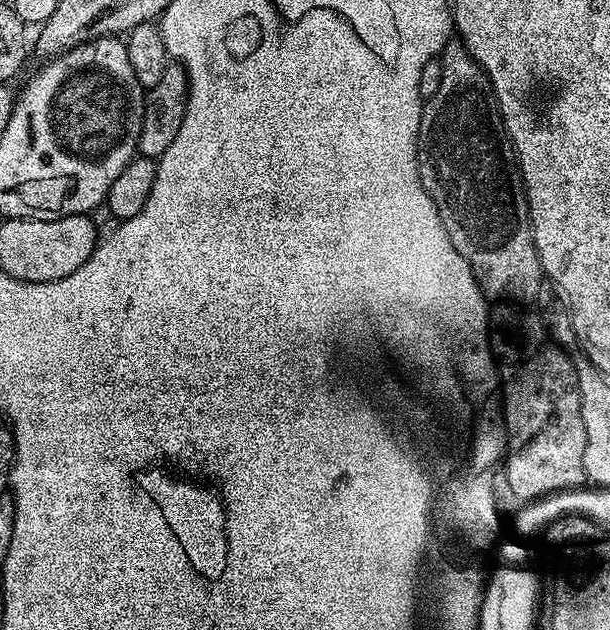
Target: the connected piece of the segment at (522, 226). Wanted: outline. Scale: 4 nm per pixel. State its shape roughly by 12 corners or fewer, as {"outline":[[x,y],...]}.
{"outline":[[459,39],[418,174],[489,301],[542,279],[516,151]]}

